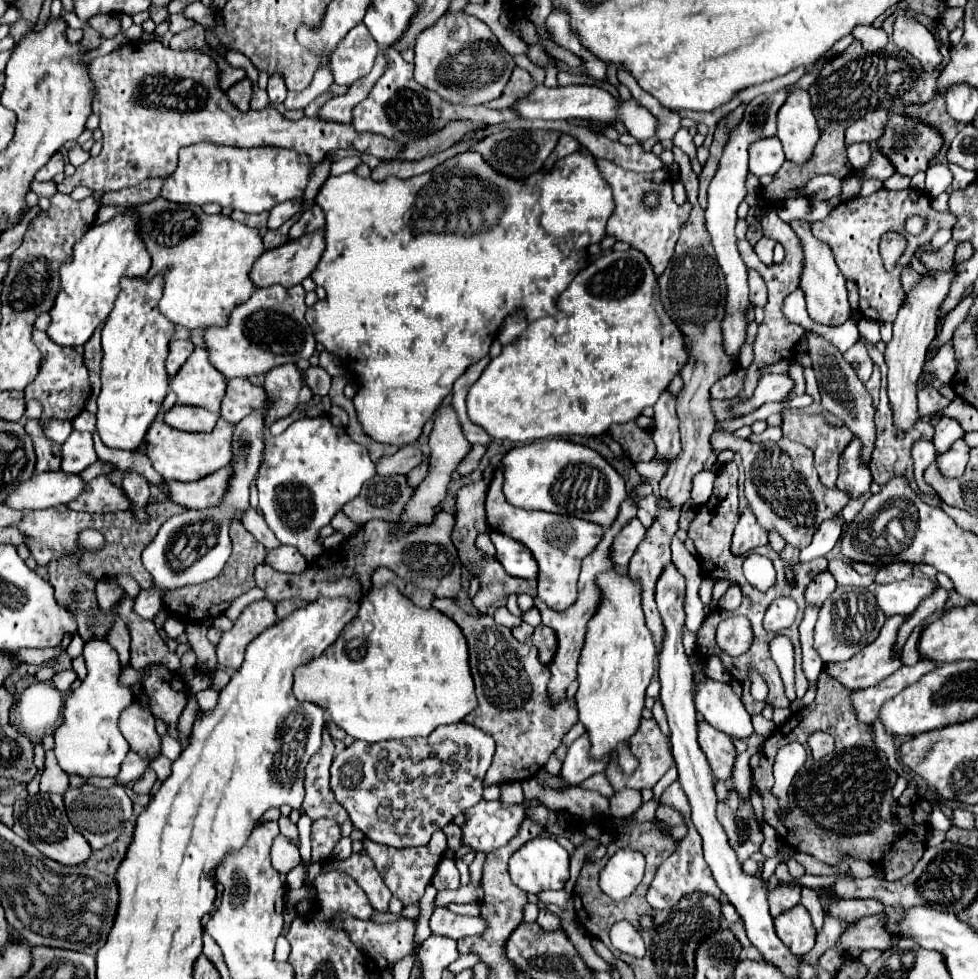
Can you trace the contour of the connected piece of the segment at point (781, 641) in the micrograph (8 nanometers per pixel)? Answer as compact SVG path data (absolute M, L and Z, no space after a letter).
M777 634L771 644L771 658L775 660L775 664L779 666L781 678L785 682L785 690L787 690L787 698L791 701L796 699L795 688L793 688L793 644L787 636Z

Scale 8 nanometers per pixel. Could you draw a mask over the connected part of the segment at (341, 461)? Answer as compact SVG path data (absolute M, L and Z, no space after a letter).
M303 416L283 434L265 438L265 464L259 470L259 506L267 526L279 542L295 546L307 562L323 552L319 530L337 510L353 500L361 486L375 474L367 448L351 442L345 428L333 426L327 416Z

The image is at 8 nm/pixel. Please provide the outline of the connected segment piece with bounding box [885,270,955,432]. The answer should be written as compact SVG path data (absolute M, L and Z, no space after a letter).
M933 272L933 282L925 280L919 286L913 288L911 294L907 294L895 322L893 322L893 338L887 344L885 350L885 362L889 366L889 374L887 374L887 394L889 394L889 404L891 404L891 412L893 412L893 422L897 432L907 432L913 428L913 424L919 420L919 412L917 412L917 380L921 378L921 370L925 364L925 354L927 348L931 344L931 340L935 338L935 324L939 320L937 316L937 308L941 304L941 300L947 296L949 292L949 284L955 276L953 272Z

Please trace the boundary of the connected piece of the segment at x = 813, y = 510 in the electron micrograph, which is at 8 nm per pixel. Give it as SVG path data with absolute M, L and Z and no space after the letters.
M715 430L711 434L711 446L717 450L721 448L731 448L733 452L739 452L743 458L743 468L745 468L745 496L749 500L751 510L757 516L759 526L763 526L765 530L775 530L779 532L787 544L795 546L795 548L805 548L811 542L813 532L821 526L823 520L837 516L841 512L841 508L849 502L849 496L837 488L829 490L825 486L821 486L819 476L813 468L813 452L809 448L805 448L803 444L791 442L791 440L781 440L781 442L769 442L769 444L749 444L743 438L735 438L731 432L725 430Z

